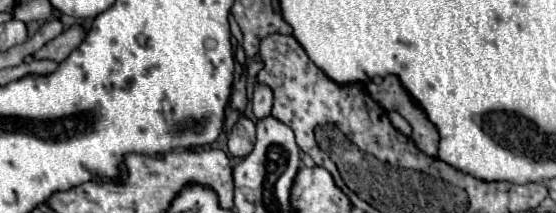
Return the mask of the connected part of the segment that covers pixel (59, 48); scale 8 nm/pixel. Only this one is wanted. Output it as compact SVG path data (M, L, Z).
M69 27L67 31L63 31L59 37L55 37L53 41L49 41L45 47L41 47L33 59L51 59L51 61L65 61L69 57L69 53L73 49L79 47L79 43L83 41L85 31L81 27Z

